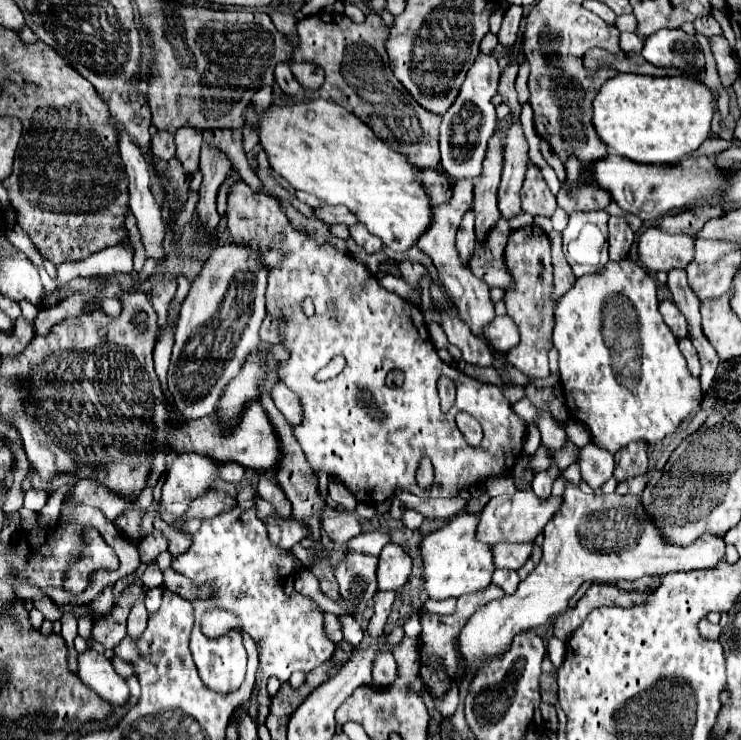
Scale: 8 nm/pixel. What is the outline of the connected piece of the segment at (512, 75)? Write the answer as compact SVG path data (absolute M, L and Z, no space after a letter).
M510 63L510 67L502 73L500 85L498 85L498 93L502 95L502 101L510 107L514 123L520 119L520 113L522 113L522 105L518 103L518 93L516 93L516 87L514 87L516 75L518 75L518 63Z

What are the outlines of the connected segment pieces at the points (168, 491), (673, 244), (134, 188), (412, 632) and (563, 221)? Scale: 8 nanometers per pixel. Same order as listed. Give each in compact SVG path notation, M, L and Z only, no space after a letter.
M190 451L180 453L168 467L168 479L162 489L162 503L192 501L204 495L214 479L218 479L218 461Z
M648 227L638 241L638 257L652 273L686 269L694 259L694 239L688 235L668 235Z
M122 131L120 155L122 155L124 167L126 167L128 179L130 179L130 211L132 211L132 215L136 217L136 227L138 227L140 237L142 237L142 245L144 245L146 259L156 259L156 261L160 261L160 259L164 259L162 241L164 241L164 235L166 235L164 221L162 221L162 209L160 209L160 205L156 203L156 199L154 199L154 195L152 195L152 191L150 191L148 163L144 161L144 155L142 155L140 149L130 141L130 137L126 137L124 131Z
M418 613L412 615L403 626L406 636L419 638L421 633L420 616Z
M557 207L555 213L551 217L553 228L558 232L562 232L566 228L568 220L569 215L560 207Z

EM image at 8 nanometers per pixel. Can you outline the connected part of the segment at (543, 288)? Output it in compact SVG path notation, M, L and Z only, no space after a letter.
M532 225L532 229L522 227L518 231L512 231L506 245L506 265L510 267L510 273L516 281L516 289L506 291L504 303L508 315L520 329L520 343L508 353L510 365L520 369L530 379L546 379L550 375L548 351L552 347L552 327L554 327L554 303L550 299L554 281L550 263L550 241L546 239L546 233L536 225Z

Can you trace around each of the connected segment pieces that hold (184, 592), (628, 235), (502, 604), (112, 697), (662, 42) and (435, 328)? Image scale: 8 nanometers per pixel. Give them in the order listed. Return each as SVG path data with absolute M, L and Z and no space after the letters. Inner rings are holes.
M168 567L168 569L164 571L164 587L166 587L168 591L176 593L176 595L186 597L186 599L192 599L192 597L196 597L196 595L198 595L198 589L194 589L194 587L192 587L190 579L188 579L188 577L184 577L182 573L174 571L172 567Z
M610 217L608 221L608 253L612 261L622 261L630 257L634 243L634 233L624 217Z
M568 483L560 513L544 527L542 551L542 561L524 581L520 581L514 595L506 595L478 609L462 629L458 649L468 665L488 663L492 657L510 647L510 639L514 639L514 635L536 629L544 625L552 615L556 617L564 613L568 599L578 591L584 581L614 585L620 579L636 581L646 575L714 569L724 559L724 539L716 535L702 535L688 547L668 543L662 539L660 529L652 523L652 517L644 511L638 495L588 495L582 493L576 485ZM590 517L606 519L606 541L610 543L606 553L598 549L598 543L594 549L586 549L580 537L580 527L590 521Z
M88 649L78 655L78 677L98 695L102 695L108 703L122 707L130 699L130 689L126 681L114 671L112 663L98 653L96 649Z
M660 29L644 41L642 57L656 67L684 67L690 71L704 67L704 55L698 49L696 37L682 29Z
M431 323L428 325L428 332L430 340L434 344L436 349L447 348L449 345L447 336L442 327L437 323Z

